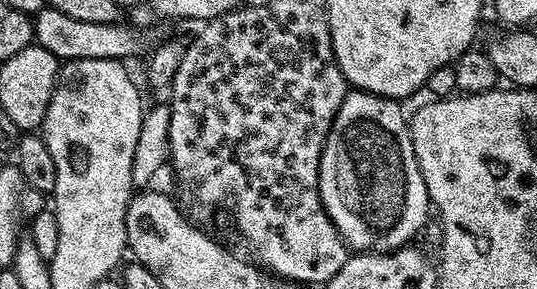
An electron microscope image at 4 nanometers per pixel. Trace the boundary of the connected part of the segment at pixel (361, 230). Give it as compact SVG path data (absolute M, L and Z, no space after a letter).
M350 90L327 133L319 161L319 197L323 201L327 217L331 217L350 252L396 251L399 247L412 244L430 222L431 204L427 185L423 181L423 173L417 164L409 136L410 120L401 112L401 107L398 100L388 99L386 95Z

